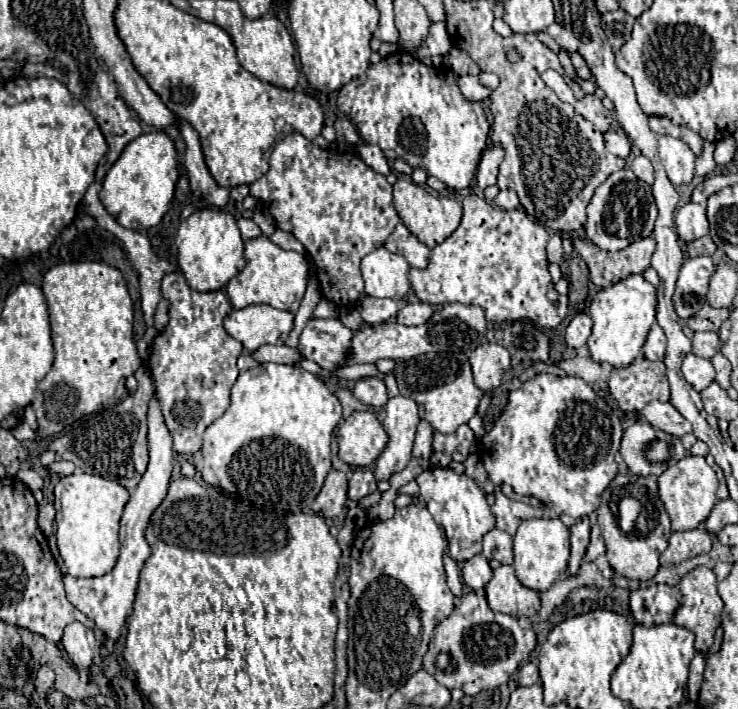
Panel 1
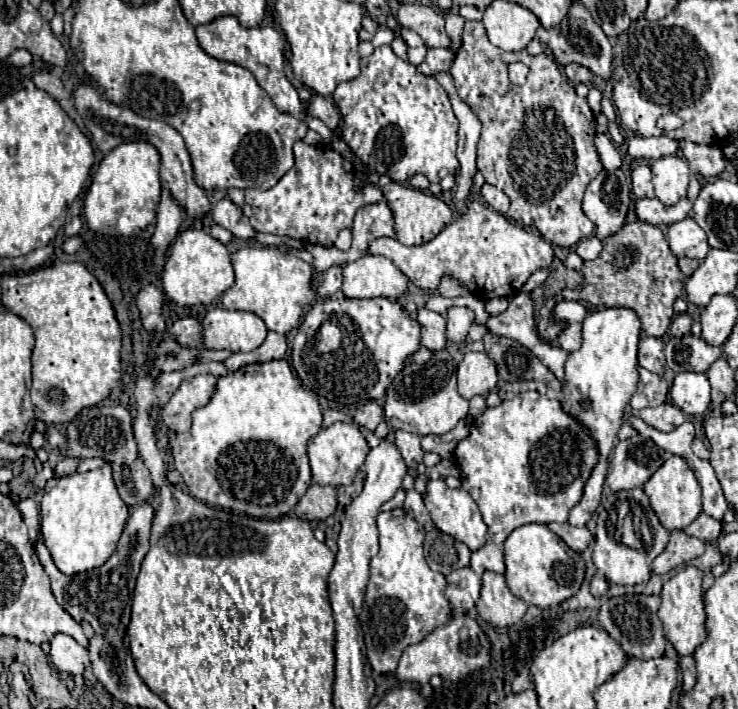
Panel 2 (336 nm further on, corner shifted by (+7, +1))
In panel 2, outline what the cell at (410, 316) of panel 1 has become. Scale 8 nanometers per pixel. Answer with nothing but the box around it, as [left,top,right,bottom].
[417,308,447,352]

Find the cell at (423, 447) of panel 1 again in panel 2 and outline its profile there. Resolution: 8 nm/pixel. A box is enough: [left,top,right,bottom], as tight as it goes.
[395,432,423,470]

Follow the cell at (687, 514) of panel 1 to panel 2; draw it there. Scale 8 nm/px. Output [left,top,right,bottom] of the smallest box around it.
[643,456,701,530]

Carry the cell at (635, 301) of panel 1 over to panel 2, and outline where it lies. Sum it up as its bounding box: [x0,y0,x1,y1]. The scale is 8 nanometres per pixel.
[563,308,641,526]

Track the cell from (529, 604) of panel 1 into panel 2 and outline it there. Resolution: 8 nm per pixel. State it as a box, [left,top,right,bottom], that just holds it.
[475,572,527,626]

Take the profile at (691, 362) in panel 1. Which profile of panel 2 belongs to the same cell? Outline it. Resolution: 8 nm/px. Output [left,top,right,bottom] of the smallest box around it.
[669,372,711,416]

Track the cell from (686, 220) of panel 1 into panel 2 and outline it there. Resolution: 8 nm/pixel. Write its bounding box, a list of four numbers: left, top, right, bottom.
[667,216,709,260]

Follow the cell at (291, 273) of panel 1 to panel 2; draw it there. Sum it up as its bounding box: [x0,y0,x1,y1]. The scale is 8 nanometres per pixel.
[221,246,313,334]

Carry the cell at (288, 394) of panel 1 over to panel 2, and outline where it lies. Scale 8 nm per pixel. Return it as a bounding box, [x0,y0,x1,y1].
[171,360,323,520]

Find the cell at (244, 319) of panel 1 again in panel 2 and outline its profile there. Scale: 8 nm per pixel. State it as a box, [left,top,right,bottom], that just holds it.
[203,308,267,352]

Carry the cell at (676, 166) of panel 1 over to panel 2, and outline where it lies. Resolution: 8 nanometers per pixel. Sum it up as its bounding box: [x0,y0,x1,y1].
[651,156,691,206]

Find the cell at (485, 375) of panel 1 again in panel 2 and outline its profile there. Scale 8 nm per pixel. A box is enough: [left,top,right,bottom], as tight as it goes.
[457,352,497,400]

